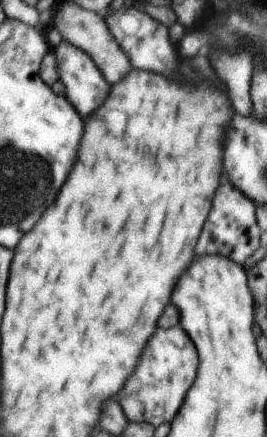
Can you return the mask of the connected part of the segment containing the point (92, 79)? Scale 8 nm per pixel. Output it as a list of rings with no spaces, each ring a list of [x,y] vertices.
[[[62,40],[54,48],[59,65],[59,76],[65,83],[66,98],[86,118],[94,114],[110,96],[110,82],[94,60],[72,43]]]

